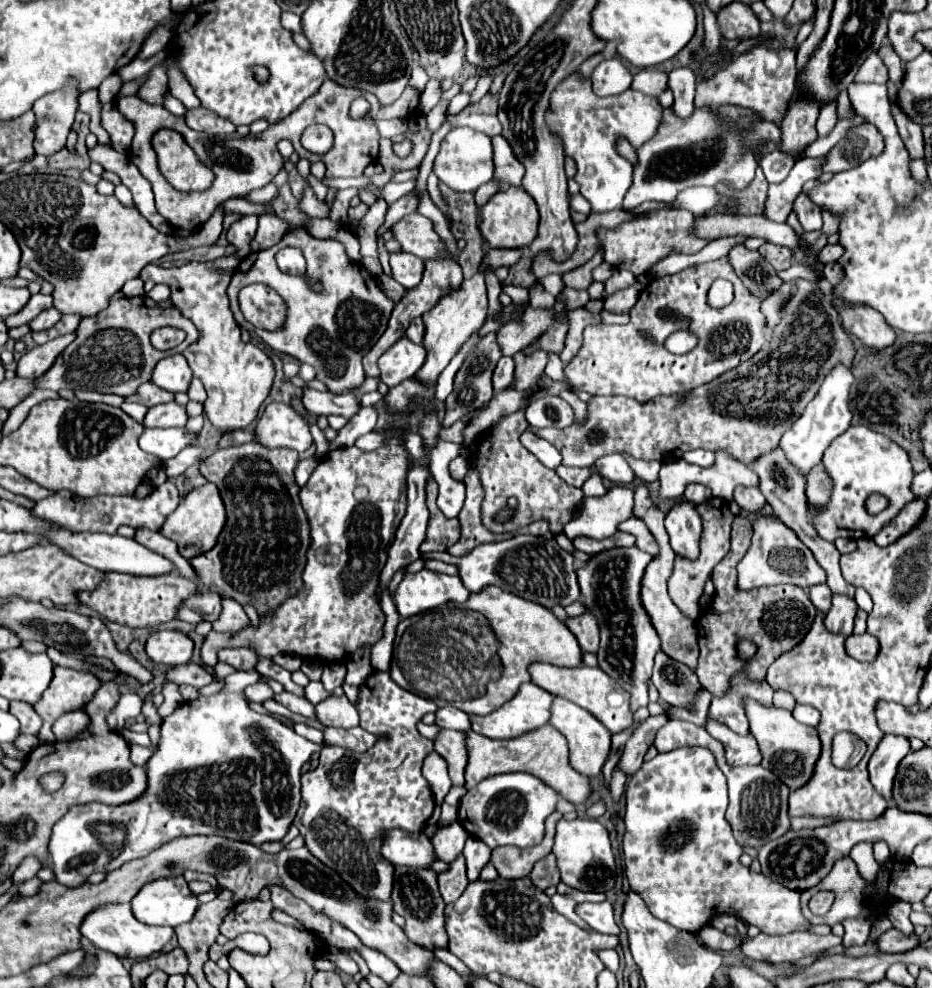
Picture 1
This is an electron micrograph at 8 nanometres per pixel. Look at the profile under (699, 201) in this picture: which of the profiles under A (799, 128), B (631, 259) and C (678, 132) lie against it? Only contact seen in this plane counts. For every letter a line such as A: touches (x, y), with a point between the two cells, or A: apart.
A: apart
B: touches (684, 209)
C: touches (679, 193)

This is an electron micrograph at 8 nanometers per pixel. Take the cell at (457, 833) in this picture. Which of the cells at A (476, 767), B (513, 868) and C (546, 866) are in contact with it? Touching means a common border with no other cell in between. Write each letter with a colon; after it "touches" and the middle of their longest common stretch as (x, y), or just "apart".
A: apart
B: apart
C: apart

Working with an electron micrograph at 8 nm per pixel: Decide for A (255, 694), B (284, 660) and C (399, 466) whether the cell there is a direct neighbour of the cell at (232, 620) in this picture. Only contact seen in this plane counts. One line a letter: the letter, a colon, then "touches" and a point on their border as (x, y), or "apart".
A: apart
B: apart
C: touches (231, 633)

